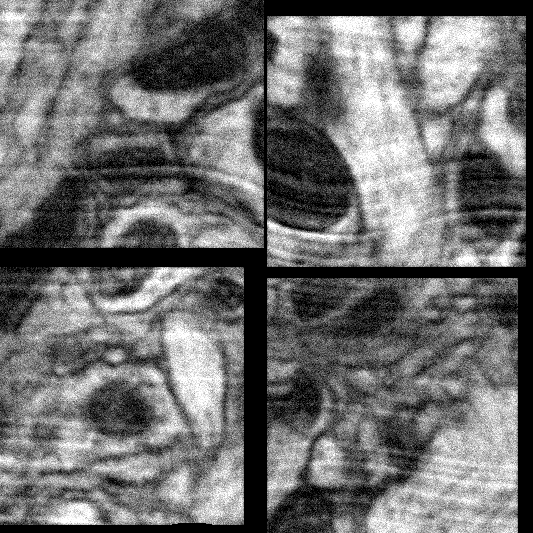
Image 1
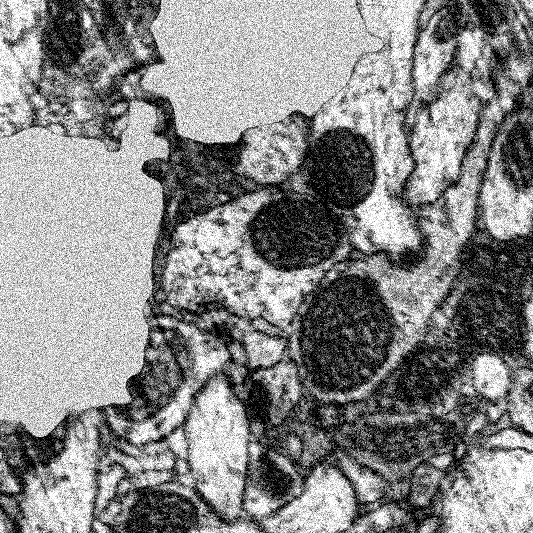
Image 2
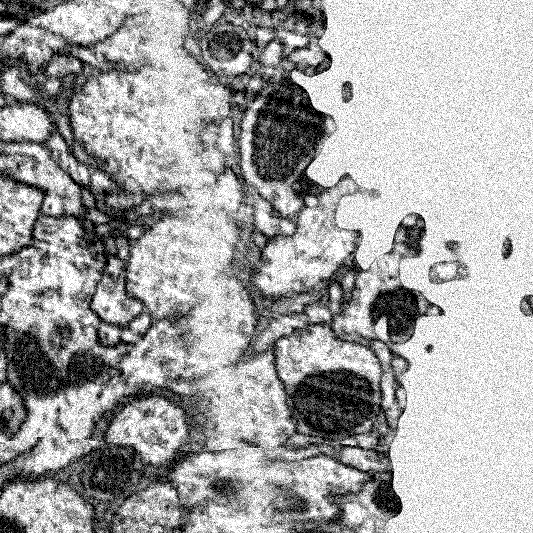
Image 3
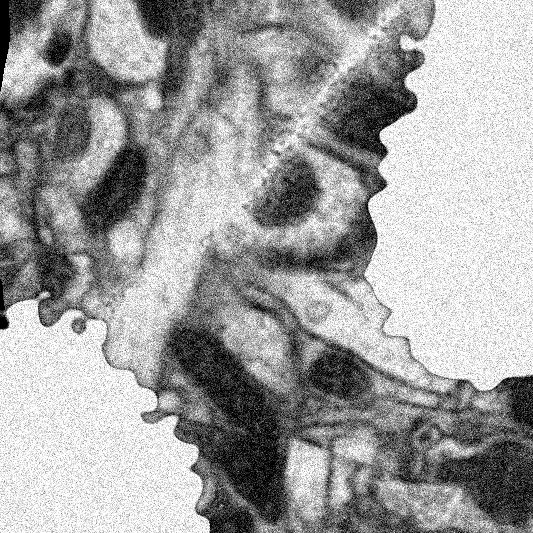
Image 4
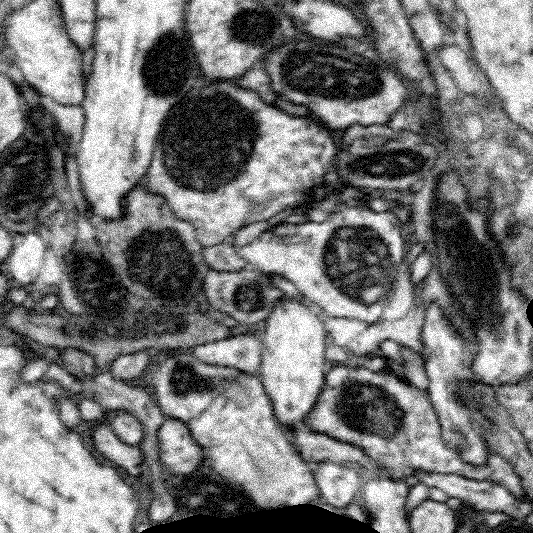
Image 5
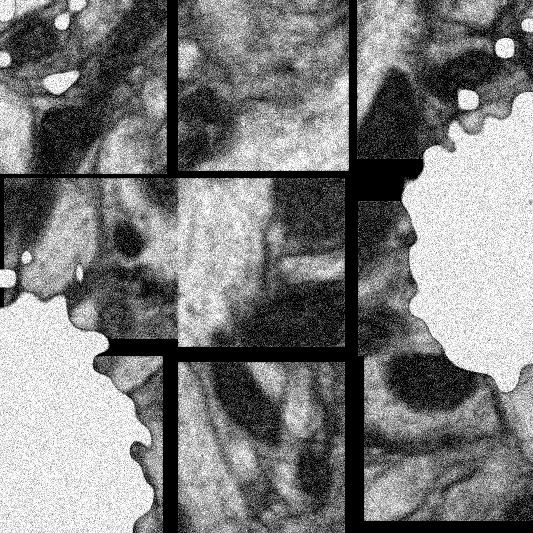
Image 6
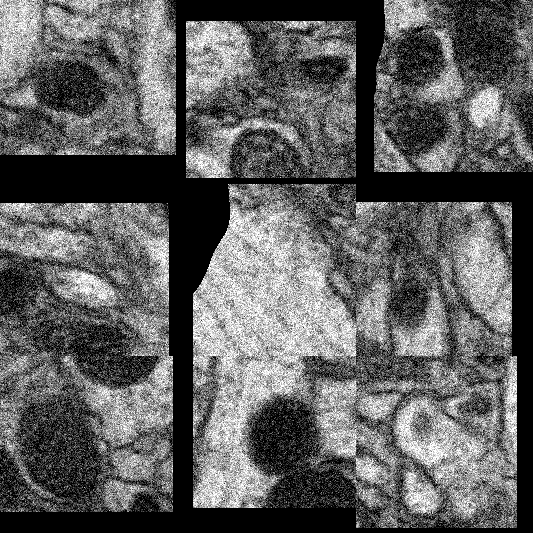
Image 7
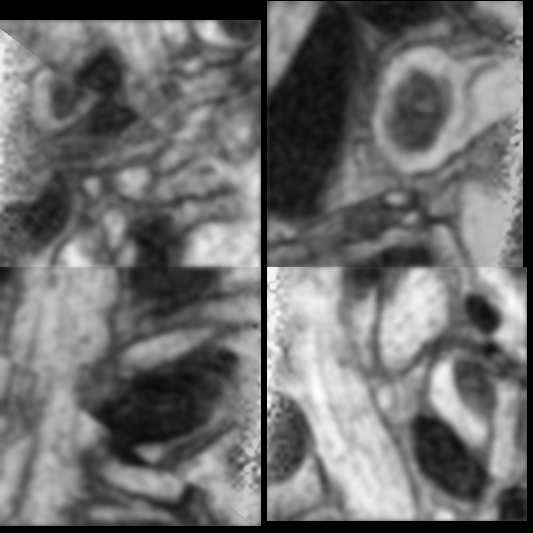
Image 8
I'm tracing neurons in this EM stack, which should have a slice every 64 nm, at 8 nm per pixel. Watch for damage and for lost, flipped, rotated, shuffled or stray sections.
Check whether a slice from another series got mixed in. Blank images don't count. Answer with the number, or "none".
3

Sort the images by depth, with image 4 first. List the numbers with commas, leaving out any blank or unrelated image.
4, 6, 8, 1, 5, 7, 2

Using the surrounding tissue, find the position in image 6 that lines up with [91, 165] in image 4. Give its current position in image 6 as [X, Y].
[263, 374]

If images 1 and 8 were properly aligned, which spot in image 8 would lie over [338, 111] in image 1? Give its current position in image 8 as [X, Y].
[298, 376]

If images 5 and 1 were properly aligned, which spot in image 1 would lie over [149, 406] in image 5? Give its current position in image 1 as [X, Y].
[344, 420]

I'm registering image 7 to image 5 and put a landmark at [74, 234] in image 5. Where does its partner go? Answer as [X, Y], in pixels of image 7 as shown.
[532, 84]

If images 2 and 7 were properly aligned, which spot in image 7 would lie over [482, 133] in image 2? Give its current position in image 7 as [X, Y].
[449, 275]

